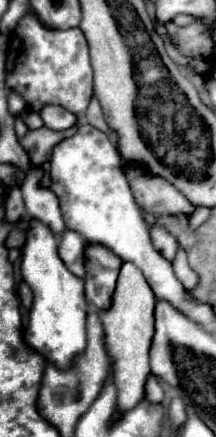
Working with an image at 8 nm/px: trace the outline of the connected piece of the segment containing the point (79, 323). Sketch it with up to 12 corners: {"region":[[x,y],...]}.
{"region":[[30,220],[22,278],[24,342],[60,368],[86,346],[80,278],[54,232]]}

